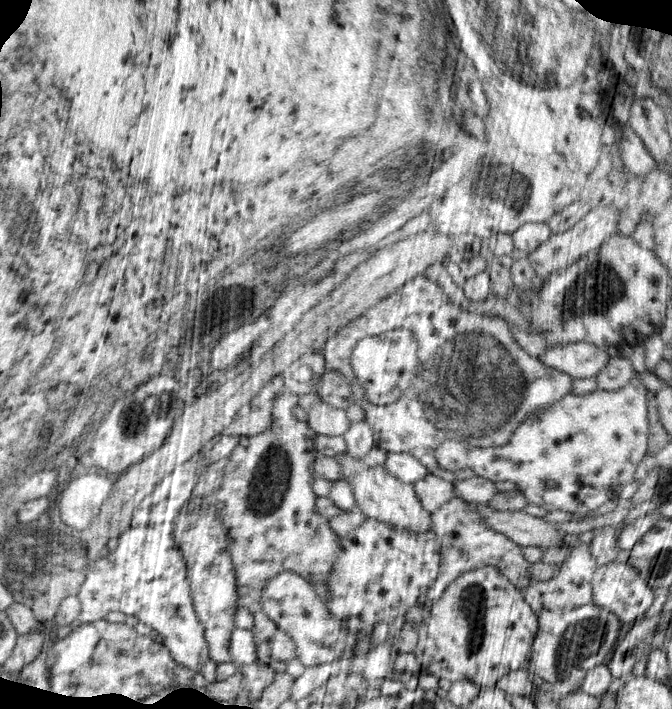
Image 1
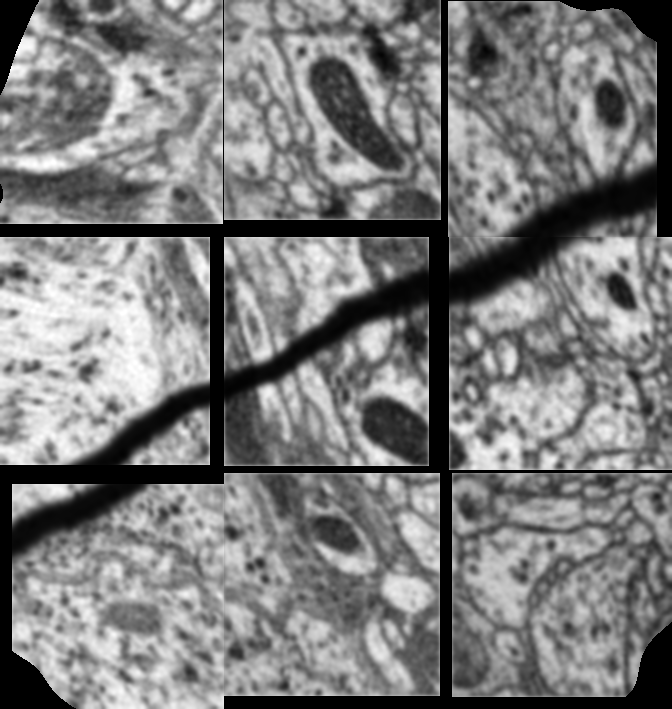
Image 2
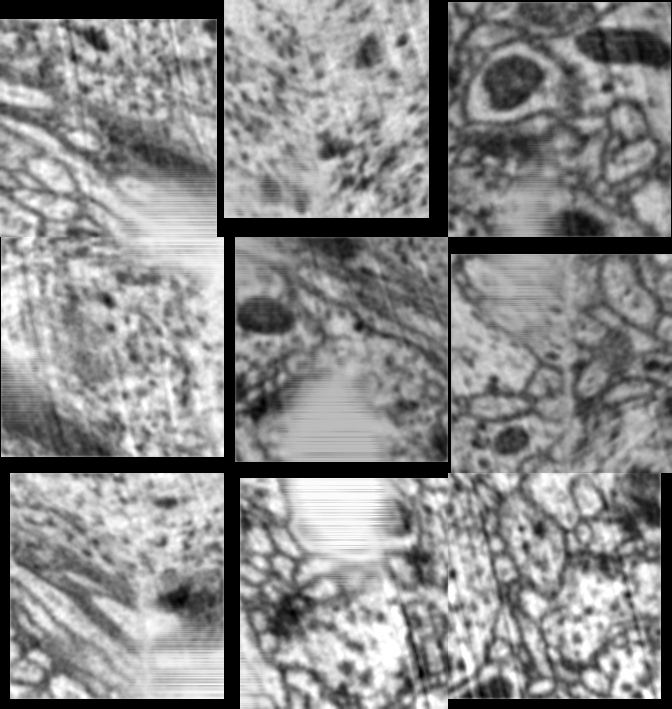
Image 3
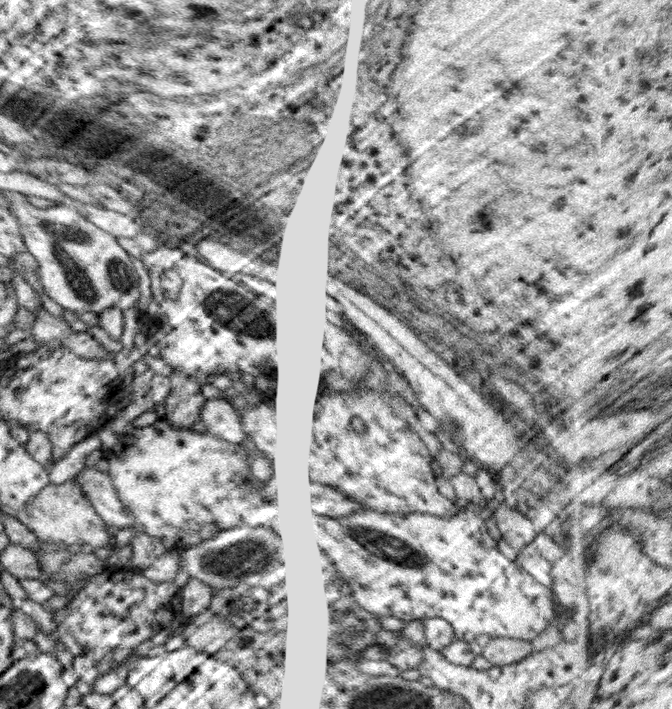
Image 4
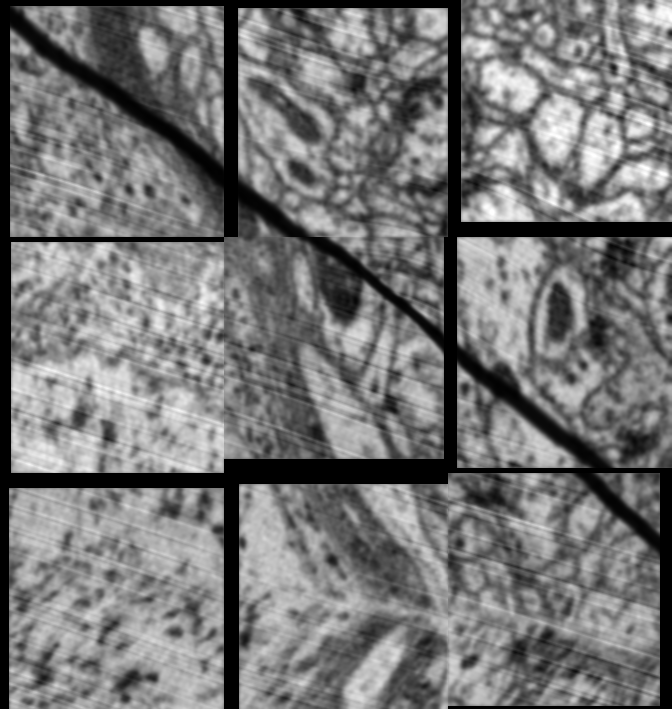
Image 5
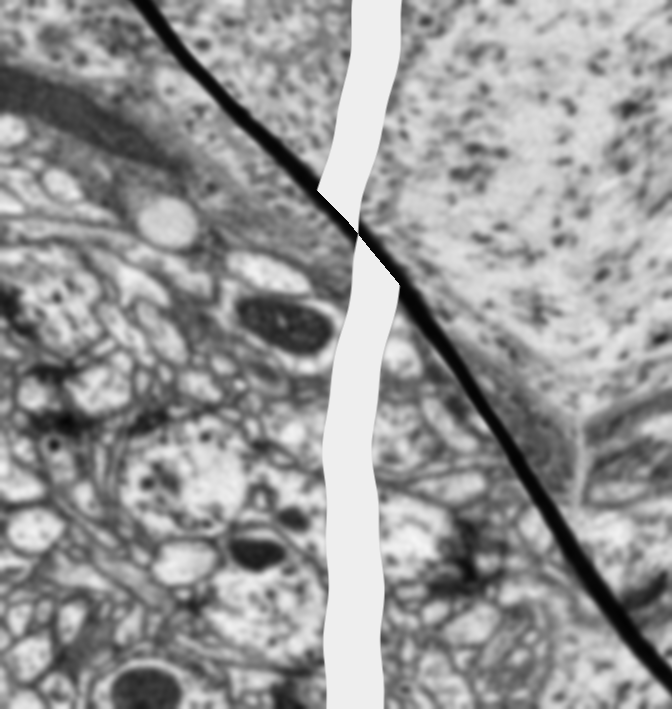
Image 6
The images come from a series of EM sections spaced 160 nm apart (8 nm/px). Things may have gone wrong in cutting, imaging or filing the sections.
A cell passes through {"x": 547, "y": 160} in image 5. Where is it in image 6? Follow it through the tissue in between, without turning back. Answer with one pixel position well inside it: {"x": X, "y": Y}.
{"x": 36, "y": 529}

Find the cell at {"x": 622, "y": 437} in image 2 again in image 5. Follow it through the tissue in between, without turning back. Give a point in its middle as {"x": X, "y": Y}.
{"x": 510, "y": 86}

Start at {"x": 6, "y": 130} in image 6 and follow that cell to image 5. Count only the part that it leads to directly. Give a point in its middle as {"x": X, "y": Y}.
{"x": 153, "y": 46}

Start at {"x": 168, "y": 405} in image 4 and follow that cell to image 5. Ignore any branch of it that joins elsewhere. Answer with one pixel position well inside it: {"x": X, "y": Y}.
{"x": 397, "y": 235}

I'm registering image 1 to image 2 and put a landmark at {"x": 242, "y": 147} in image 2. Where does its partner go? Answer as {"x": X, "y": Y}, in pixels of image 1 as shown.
{"x": 509, "y": 207}

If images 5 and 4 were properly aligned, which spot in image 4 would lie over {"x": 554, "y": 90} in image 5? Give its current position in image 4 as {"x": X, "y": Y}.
{"x": 8, "y": 507}

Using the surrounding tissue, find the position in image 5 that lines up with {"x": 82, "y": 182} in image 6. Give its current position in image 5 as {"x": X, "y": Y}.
{"x": 213, "y": 119}

